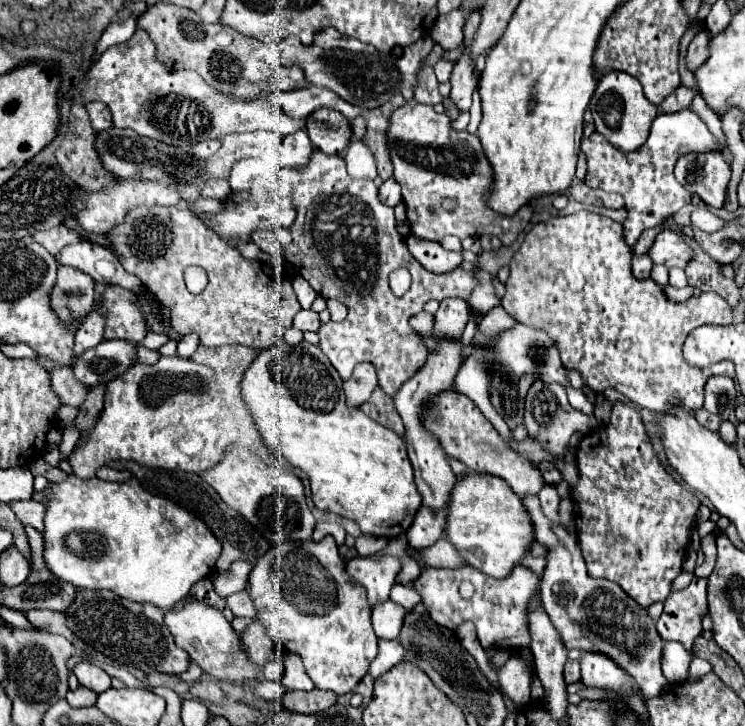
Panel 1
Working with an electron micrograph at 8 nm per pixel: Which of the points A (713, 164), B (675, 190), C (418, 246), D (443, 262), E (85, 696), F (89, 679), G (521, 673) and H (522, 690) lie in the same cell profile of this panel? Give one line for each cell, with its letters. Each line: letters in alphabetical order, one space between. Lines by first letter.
A
B
C D
E
F
G H

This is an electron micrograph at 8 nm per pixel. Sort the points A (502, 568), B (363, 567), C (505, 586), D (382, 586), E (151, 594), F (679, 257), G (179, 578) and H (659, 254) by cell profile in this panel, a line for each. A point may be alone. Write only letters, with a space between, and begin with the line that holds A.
A
B D
C
E G
F H

